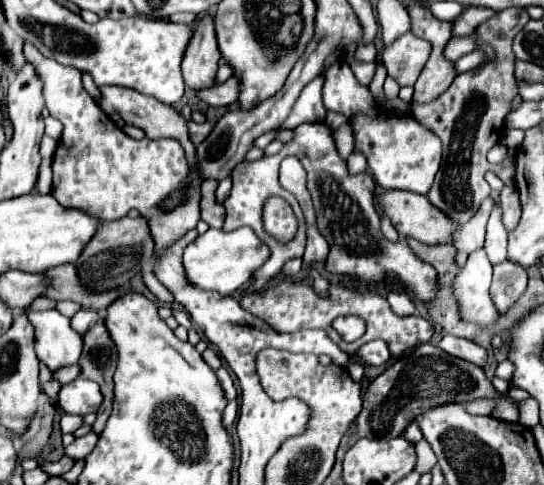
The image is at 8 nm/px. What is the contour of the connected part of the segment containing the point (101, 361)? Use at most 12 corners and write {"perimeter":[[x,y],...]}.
{"perimeter":[[105,318],[83,336],[81,376],[103,392],[93,432],[101,434],[113,406],[117,352]]}

